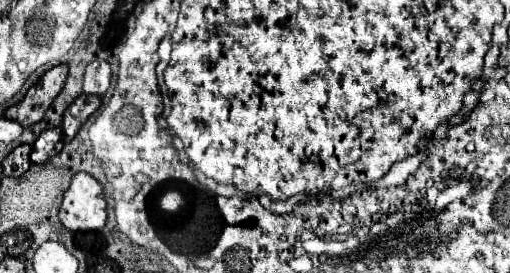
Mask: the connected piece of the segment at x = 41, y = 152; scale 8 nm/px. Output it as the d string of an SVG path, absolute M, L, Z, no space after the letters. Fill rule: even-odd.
M49 127L35 141L31 161L33 163L45 163L49 157L57 155L61 149L63 149L63 129L61 127Z

